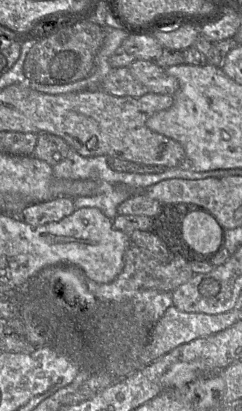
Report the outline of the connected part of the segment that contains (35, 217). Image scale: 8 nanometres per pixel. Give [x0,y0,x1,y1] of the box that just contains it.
[20,197,75,226]

